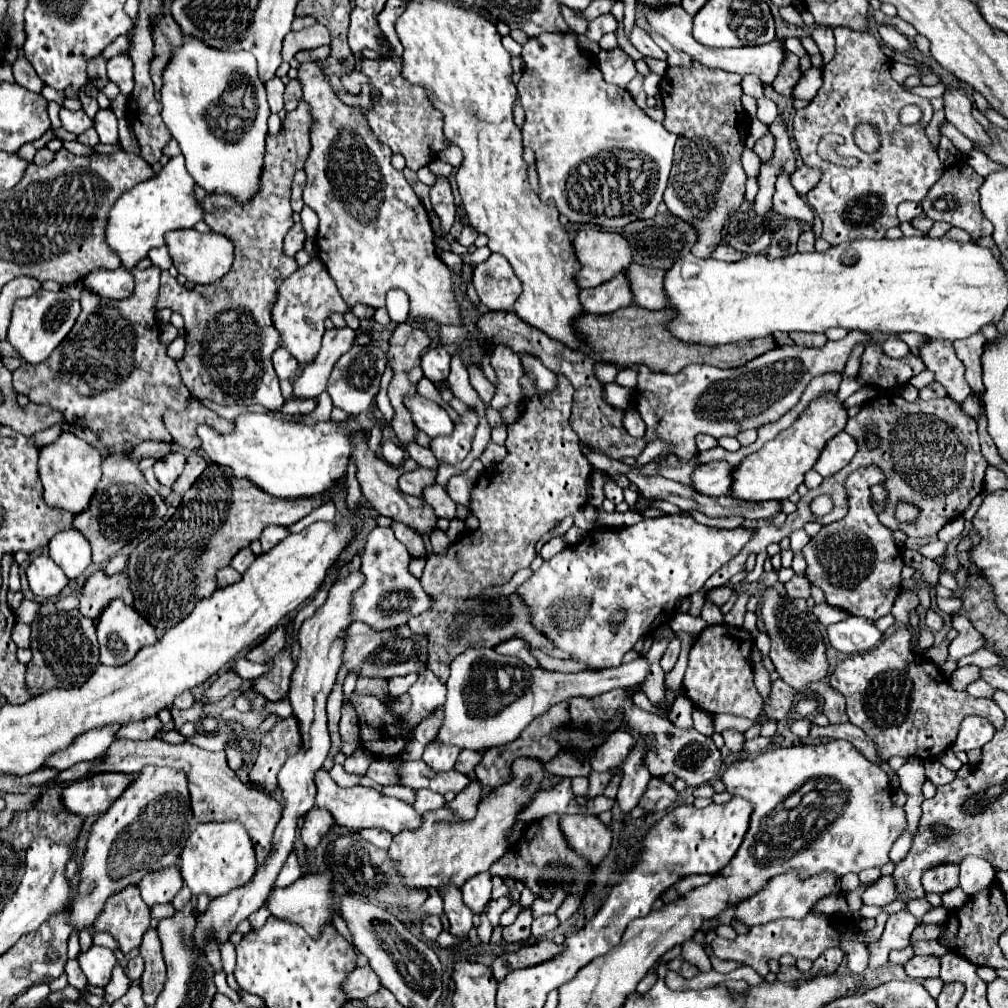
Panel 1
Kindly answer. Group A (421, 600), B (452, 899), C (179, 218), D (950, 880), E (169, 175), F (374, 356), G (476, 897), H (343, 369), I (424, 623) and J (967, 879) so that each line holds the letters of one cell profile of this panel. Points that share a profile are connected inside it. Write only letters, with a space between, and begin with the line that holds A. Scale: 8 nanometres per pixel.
A
B
C E
D
F H
G
I
J

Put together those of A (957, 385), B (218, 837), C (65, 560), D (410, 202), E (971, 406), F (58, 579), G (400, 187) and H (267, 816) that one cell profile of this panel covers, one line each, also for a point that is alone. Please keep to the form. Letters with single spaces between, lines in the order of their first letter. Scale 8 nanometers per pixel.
A
B
C
D G
E
F
H

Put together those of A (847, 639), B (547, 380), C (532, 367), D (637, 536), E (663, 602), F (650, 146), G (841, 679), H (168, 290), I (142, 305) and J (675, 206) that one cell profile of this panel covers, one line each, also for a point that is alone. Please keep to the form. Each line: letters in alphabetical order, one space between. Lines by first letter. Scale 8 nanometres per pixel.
A
B C
D E
F
G
H
I
J

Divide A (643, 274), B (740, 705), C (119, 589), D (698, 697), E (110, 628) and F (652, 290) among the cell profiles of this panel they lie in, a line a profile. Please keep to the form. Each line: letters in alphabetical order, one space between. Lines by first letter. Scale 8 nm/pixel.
A F
B D
C
E

